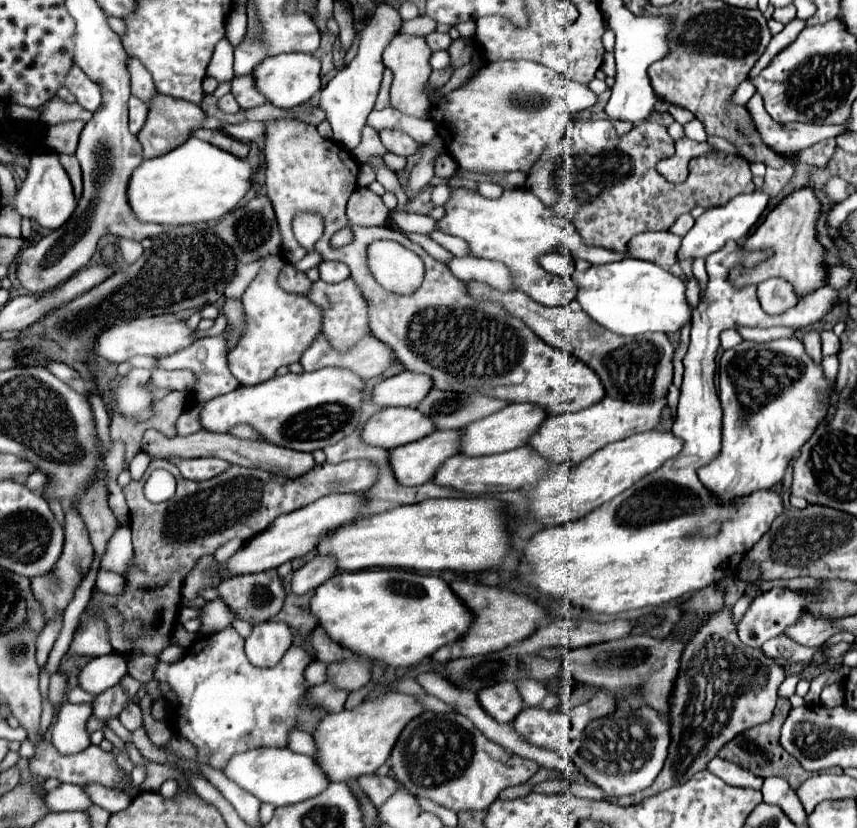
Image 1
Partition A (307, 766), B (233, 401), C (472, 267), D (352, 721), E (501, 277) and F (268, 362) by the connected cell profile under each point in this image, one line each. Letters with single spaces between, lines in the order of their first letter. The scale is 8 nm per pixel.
A
B
C E
D
F

